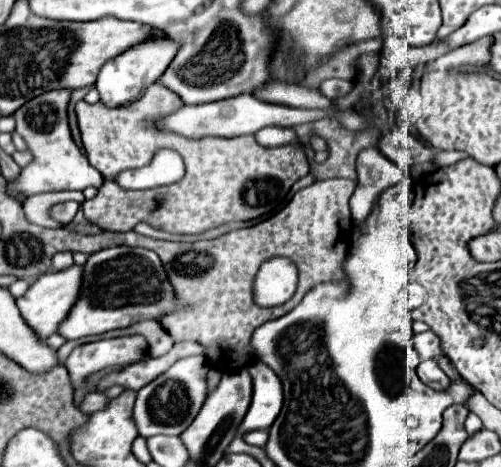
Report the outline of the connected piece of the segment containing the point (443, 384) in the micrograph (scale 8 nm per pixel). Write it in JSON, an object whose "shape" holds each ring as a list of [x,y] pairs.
{"shape":[[[427,360],[427,362],[421,362],[419,364],[419,368],[417,368],[417,374],[419,374],[419,378],[427,384],[427,386],[431,386],[431,388],[439,388],[439,390],[443,390],[443,388],[447,388],[449,384],[451,384],[451,380],[447,378],[447,374],[437,366],[437,362],[433,362],[433,360]]]}

